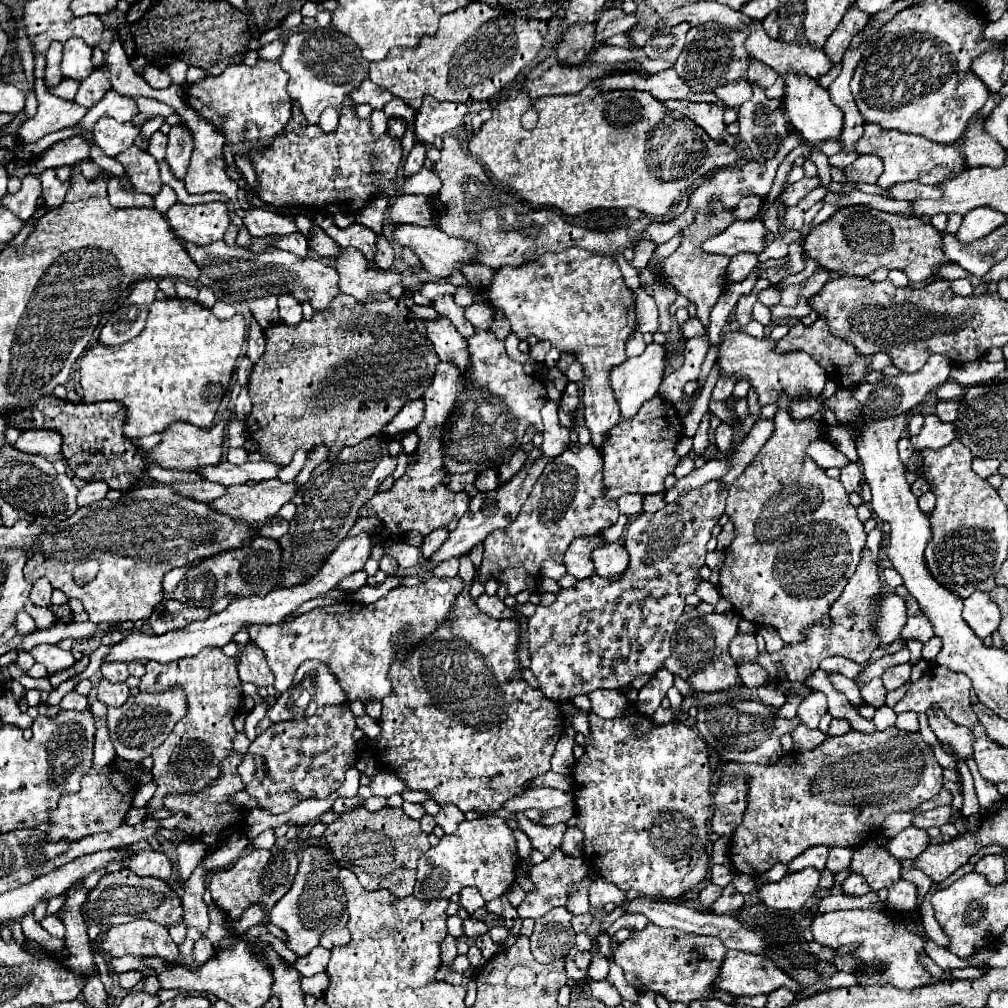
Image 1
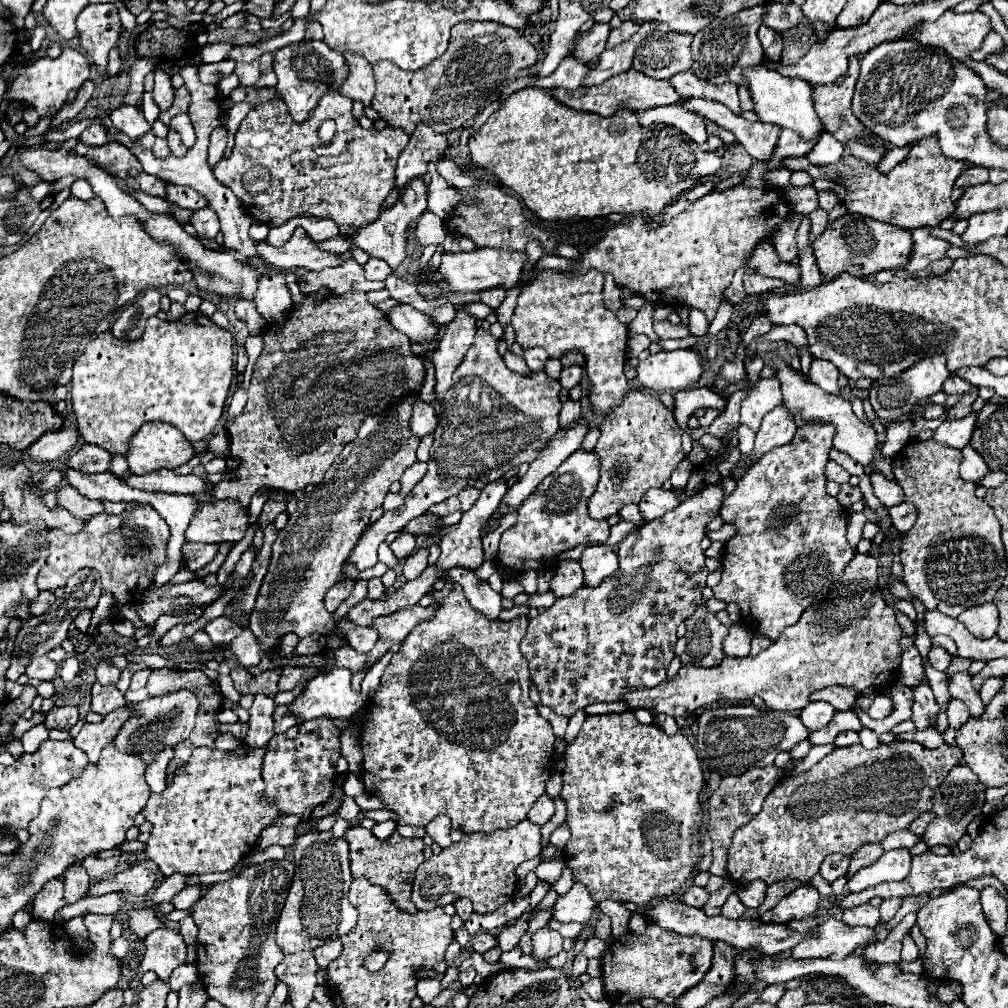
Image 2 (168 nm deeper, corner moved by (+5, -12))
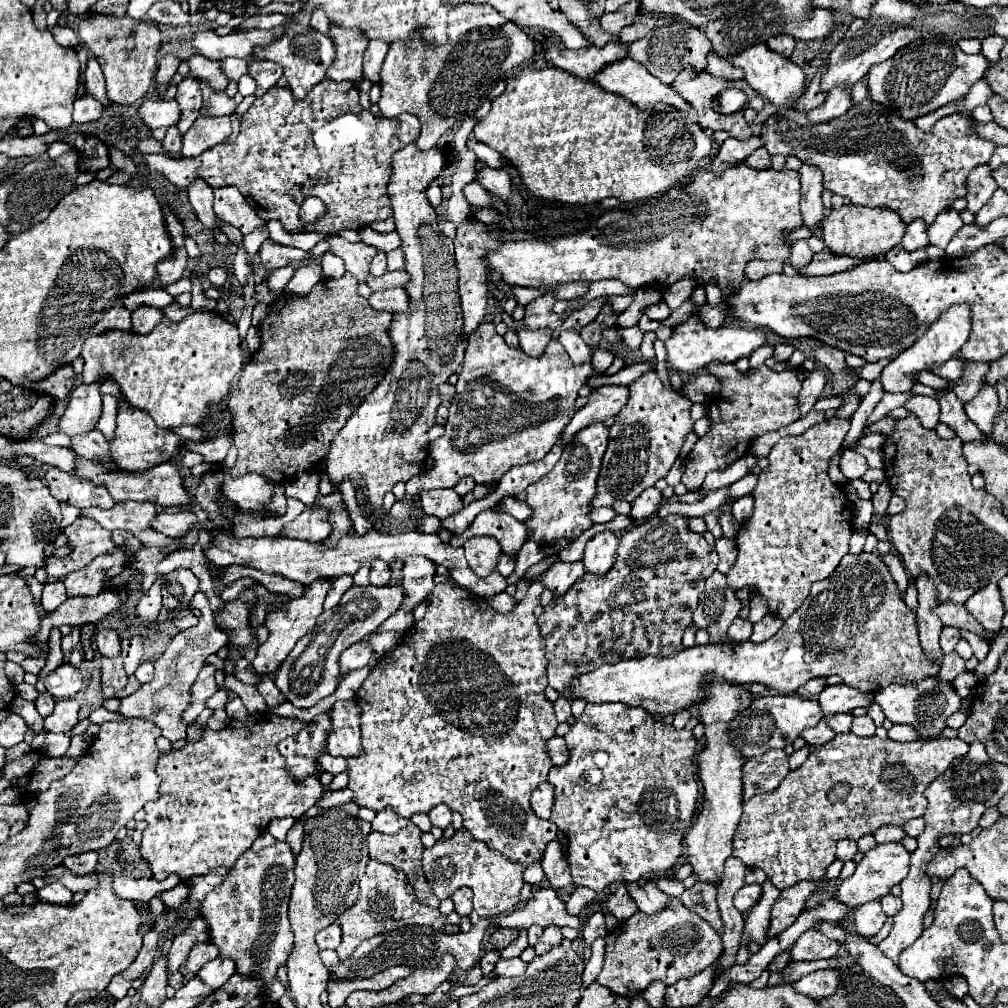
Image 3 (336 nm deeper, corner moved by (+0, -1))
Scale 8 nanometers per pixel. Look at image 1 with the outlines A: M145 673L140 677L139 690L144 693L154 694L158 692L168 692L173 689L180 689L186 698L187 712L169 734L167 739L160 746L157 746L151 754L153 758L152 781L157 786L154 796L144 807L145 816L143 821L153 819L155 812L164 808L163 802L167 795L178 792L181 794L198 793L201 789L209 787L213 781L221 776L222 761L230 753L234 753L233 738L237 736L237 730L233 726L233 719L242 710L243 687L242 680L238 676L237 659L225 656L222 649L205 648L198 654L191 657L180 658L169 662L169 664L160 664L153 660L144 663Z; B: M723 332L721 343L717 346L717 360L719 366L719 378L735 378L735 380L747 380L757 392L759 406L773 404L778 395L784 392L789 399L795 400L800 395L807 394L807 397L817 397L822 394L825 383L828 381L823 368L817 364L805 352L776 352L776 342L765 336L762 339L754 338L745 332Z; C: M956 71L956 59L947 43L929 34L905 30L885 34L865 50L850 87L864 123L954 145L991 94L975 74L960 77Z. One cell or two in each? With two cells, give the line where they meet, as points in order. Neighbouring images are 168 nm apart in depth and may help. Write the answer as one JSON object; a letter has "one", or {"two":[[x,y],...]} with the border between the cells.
{"A":"one","B":"one","C":"one"}

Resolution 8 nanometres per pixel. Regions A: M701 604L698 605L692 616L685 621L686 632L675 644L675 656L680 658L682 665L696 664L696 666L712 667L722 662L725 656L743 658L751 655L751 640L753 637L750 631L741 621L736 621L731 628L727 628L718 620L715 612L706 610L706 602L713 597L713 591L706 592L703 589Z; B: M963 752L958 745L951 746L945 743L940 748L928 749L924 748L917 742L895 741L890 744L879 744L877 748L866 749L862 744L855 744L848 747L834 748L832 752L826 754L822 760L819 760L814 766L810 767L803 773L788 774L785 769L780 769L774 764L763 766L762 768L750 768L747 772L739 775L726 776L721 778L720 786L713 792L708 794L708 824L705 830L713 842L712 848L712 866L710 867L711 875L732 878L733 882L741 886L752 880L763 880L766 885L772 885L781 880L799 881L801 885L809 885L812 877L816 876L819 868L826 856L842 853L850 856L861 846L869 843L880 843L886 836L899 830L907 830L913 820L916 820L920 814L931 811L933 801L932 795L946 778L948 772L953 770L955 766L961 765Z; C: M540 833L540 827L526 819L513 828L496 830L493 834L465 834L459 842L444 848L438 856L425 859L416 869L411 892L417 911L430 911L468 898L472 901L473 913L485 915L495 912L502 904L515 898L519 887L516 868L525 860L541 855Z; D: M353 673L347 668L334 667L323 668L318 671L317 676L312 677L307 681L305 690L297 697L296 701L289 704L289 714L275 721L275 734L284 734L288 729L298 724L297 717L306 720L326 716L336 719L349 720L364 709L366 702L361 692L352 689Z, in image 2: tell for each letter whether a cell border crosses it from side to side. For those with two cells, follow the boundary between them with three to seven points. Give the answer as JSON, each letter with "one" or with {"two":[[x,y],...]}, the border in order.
{"A":{"two":[[729,628],[722,642],[724,654]]},"B":{"two":[[787,773],[764,798],[761,808],[755,816],[733,832],[726,852],[727,874]]},"C":"one","D":"one"}

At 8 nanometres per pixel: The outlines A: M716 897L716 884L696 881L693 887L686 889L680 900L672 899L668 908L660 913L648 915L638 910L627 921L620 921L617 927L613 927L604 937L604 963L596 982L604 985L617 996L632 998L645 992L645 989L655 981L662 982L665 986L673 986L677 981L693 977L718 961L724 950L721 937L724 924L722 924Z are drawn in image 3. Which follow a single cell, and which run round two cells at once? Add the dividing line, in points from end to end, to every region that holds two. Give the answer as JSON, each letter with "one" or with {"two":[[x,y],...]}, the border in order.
{"A":{"two":[[680,900],[685,906],[706,920],[720,934]]}}

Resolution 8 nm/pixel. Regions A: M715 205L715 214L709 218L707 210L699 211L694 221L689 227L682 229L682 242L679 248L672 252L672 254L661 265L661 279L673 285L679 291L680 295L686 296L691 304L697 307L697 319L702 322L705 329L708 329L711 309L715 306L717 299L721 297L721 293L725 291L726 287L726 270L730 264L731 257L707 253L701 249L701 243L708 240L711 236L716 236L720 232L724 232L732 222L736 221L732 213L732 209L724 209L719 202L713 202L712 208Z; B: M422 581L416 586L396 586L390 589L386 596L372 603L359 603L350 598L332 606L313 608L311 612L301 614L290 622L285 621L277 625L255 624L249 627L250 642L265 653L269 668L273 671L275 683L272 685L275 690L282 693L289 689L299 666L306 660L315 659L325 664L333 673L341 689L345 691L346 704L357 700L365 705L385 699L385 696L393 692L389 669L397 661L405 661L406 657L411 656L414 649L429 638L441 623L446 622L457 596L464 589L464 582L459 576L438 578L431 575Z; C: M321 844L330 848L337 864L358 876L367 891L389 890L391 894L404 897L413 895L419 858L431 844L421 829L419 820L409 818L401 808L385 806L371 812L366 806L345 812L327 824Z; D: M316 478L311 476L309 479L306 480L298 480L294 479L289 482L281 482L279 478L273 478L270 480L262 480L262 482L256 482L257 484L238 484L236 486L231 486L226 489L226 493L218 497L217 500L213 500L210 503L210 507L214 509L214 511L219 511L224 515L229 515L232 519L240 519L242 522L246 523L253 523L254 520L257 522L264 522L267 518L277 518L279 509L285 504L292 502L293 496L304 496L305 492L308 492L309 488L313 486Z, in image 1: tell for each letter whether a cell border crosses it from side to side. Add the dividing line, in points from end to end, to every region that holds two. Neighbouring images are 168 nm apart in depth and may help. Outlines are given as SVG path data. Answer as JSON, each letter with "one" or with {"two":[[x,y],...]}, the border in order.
{"A":"one","B":"one","C":"one","D":"one"}

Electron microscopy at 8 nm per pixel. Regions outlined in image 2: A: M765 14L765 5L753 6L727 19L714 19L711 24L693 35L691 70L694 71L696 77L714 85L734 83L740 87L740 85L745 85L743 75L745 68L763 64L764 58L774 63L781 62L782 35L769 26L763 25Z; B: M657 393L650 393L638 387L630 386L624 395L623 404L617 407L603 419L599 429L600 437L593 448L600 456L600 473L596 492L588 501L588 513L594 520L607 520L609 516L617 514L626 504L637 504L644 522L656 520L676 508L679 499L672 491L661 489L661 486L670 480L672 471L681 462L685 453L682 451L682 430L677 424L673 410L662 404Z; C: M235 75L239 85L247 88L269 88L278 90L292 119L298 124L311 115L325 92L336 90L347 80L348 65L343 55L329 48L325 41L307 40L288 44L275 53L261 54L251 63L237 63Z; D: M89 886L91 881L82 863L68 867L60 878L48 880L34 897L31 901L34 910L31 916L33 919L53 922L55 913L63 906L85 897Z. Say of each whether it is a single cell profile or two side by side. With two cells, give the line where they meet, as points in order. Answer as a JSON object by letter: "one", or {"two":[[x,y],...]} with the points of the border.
{"A":{"two":[[762,24],[757,30],[757,38],[762,46],[762,55],[764,57]]},"B":{"two":[[660,488],[656,487],[648,490],[638,504]]},"C":{"two":[[275,53],[272,62],[277,88]]},"D":{"two":[[61,876],[63,899],[67,903]]}}

